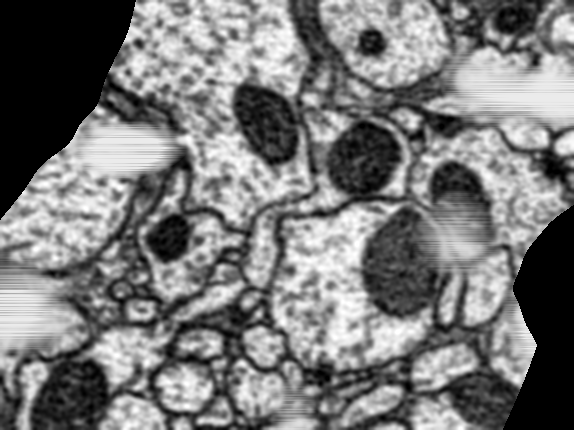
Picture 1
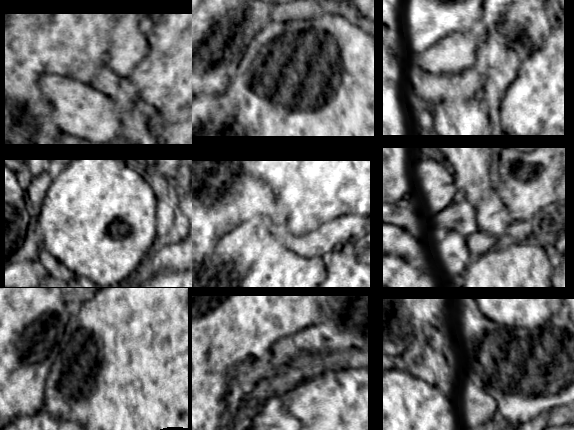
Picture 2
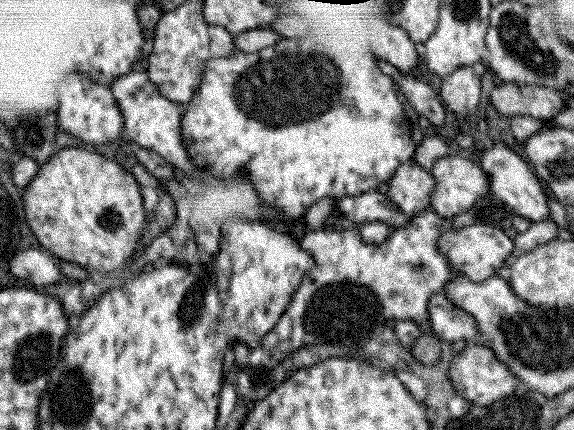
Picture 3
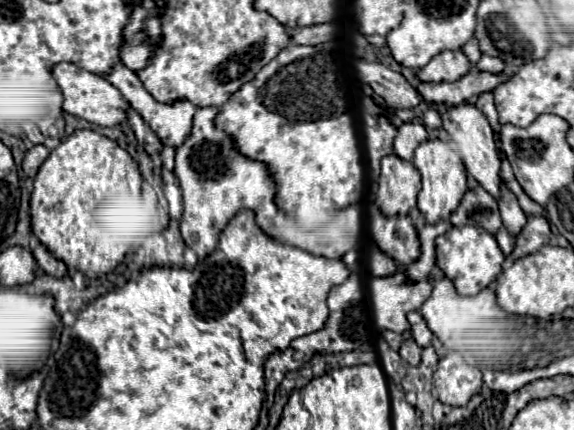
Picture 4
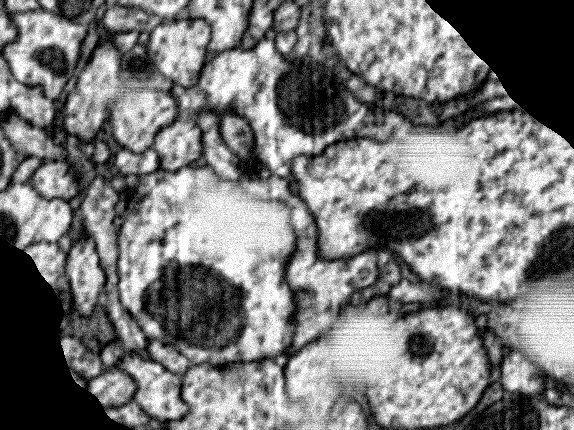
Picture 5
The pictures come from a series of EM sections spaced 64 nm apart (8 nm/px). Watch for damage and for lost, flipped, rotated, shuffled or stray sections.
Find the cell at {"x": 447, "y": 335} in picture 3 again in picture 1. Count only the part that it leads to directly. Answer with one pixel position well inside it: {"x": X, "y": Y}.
{"x": 137, "y": 310}

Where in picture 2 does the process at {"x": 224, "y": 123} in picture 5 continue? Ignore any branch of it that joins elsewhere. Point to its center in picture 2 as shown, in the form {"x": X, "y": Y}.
{"x": 524, "y": 373}

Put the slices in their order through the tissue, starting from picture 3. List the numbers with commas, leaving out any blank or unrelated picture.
3, 5, 4, 2, 1

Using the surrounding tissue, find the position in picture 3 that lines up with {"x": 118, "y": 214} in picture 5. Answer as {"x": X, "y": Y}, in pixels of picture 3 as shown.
{"x": 407, "y": 103}

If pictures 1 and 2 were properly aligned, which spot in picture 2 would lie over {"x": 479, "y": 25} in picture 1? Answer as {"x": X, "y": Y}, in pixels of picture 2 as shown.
{"x": 41, "y": 139}

